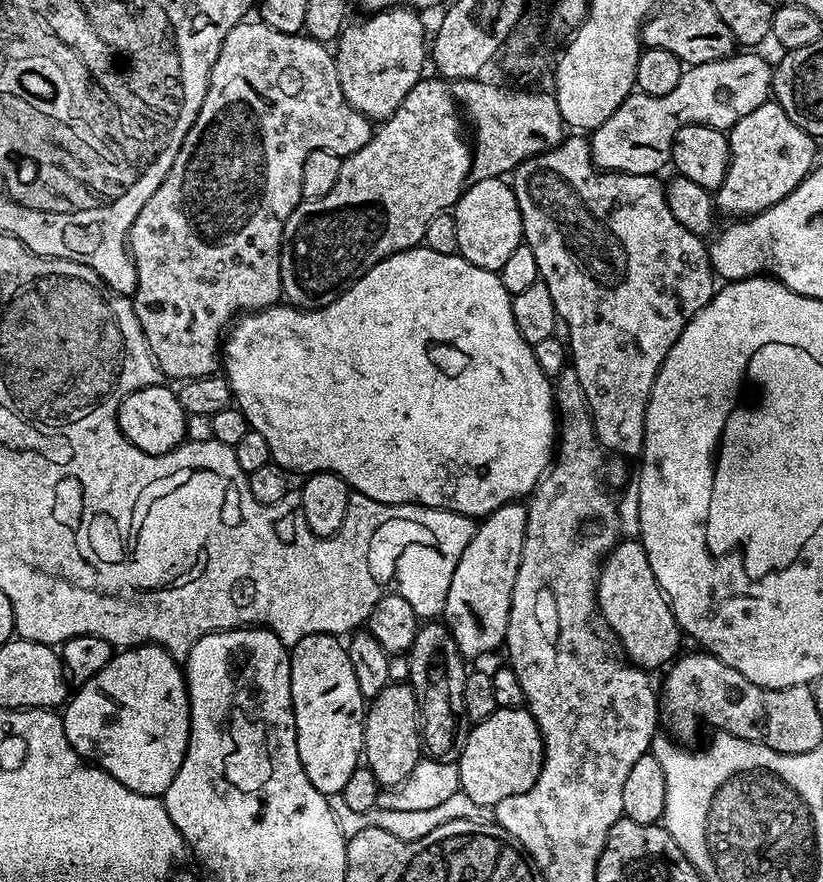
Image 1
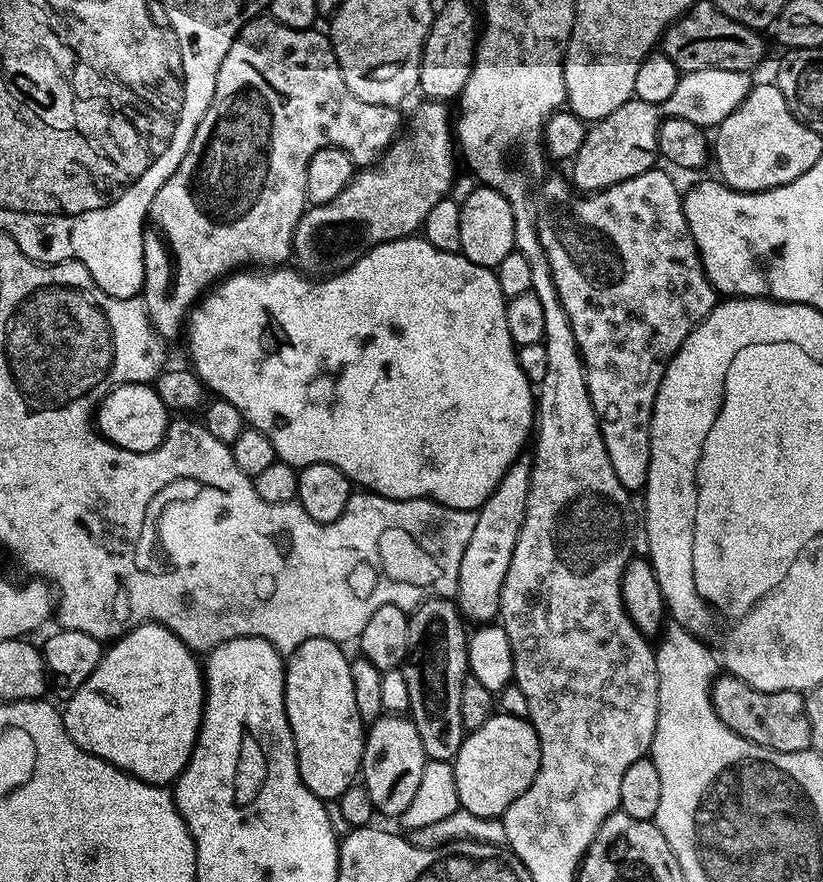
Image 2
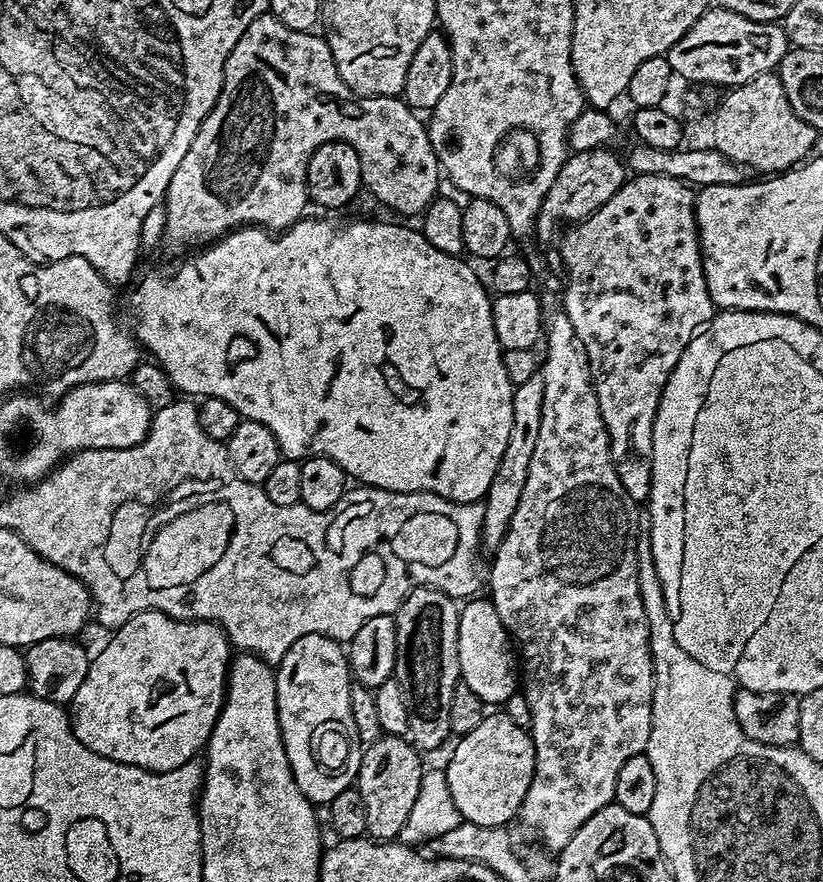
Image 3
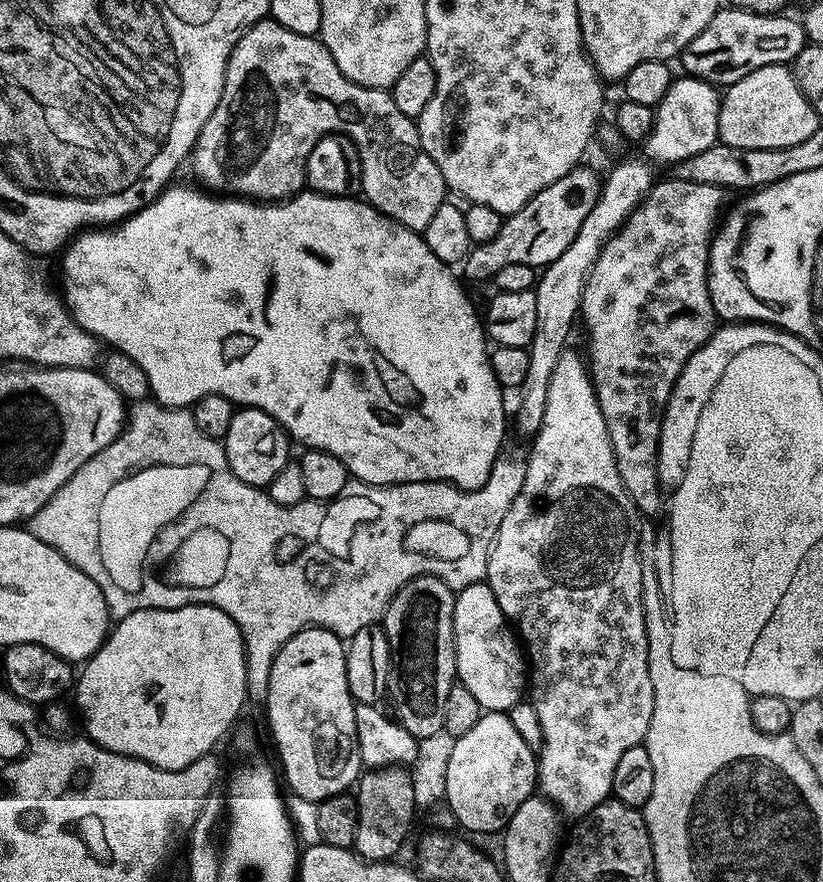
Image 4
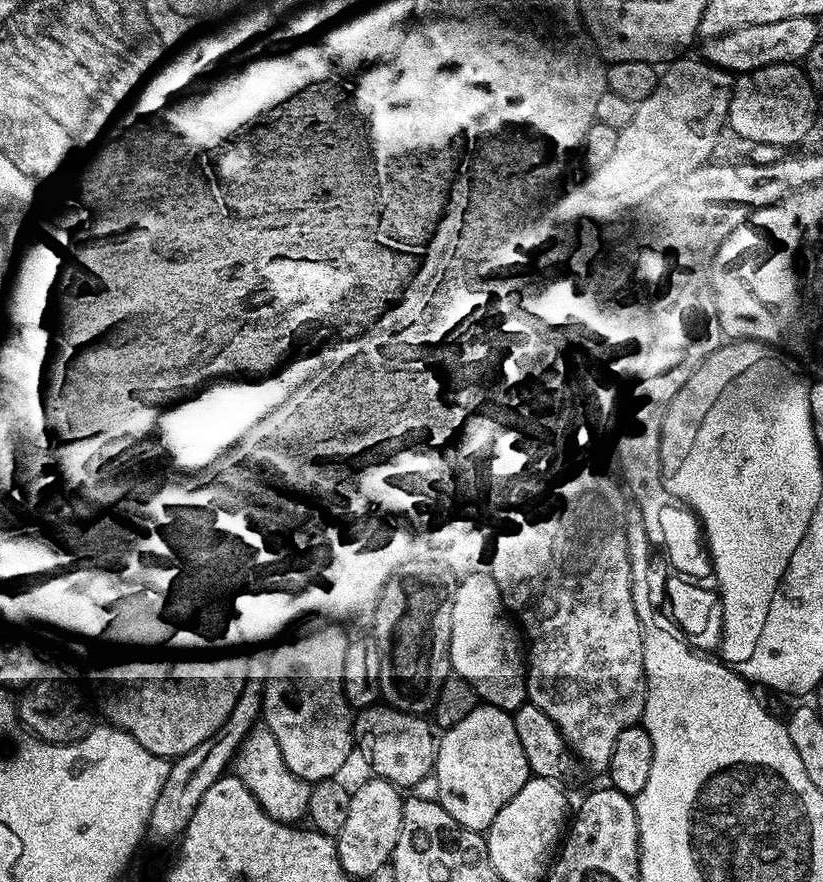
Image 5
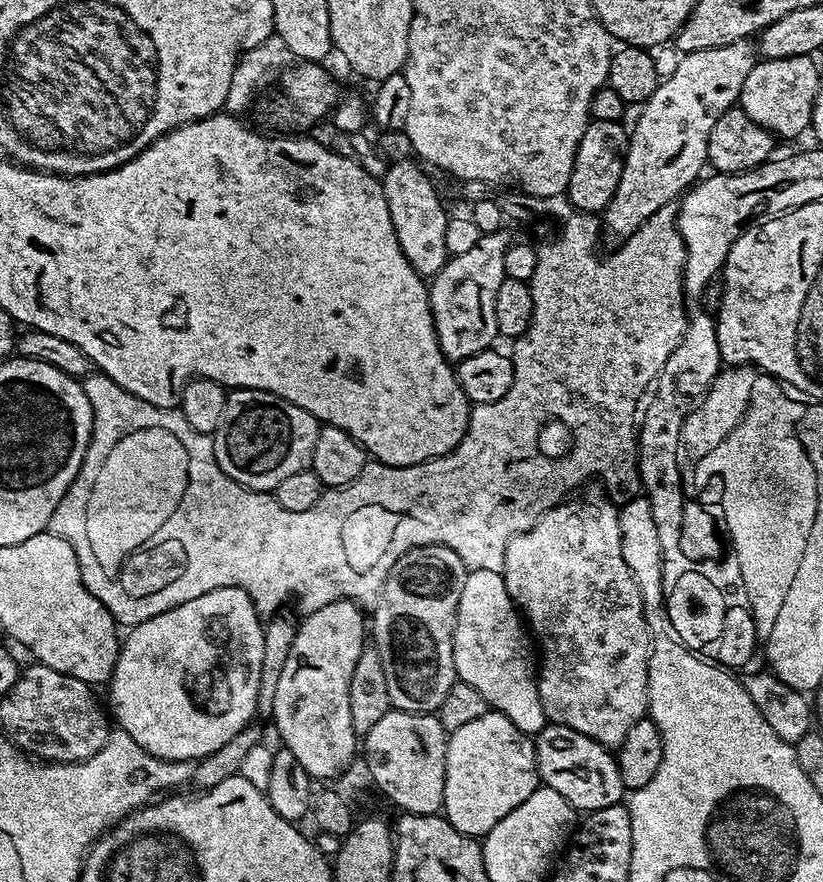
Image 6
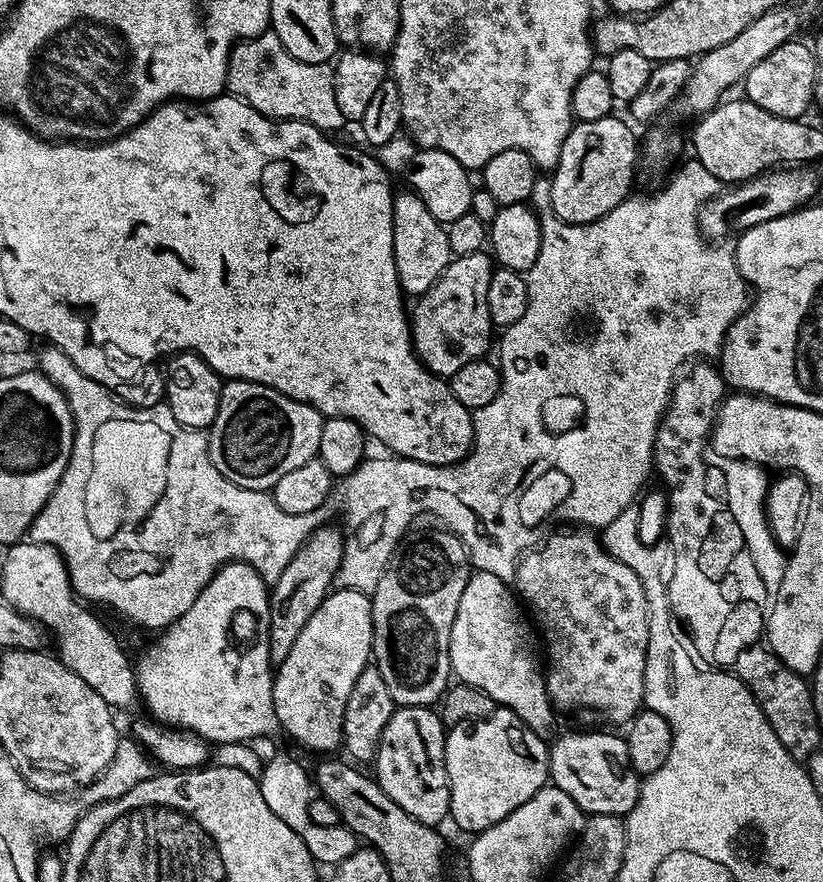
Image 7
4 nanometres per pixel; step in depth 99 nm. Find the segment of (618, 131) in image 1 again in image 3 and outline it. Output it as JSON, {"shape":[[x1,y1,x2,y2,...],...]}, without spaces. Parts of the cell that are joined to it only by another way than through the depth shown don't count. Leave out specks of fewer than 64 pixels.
{"shape":[[607,147,572,152,569,155,562,170,558,170,558,178,554,178,554,186,550,186,536,216,535,239,555,241,565,226,584,220,597,212,606,202,610,202,610,198,614,198,614,194,623,186,626,179,626,164,612,151,611,147]]}

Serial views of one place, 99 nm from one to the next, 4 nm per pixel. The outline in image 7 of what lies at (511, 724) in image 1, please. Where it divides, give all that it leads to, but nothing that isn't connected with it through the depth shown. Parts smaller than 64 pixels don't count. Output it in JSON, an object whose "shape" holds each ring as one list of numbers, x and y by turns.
{"shape":[[503,706,497,707,494,714,485,720,475,720,469,724,451,725,444,741,444,757,446,758,446,774,450,786,450,820,464,832,479,834,502,822,522,802,534,798,540,788,549,783,548,750,549,741,538,738,530,726,522,722,512,711]]}

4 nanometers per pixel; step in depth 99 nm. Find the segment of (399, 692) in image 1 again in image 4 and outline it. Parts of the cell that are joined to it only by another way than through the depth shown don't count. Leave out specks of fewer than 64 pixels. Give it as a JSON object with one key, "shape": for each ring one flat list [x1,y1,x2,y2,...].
{"shape":[[403,767,365,771,354,795,358,802,358,834,354,845,356,855,373,862,391,861,395,857,392,855,403,846,408,836,412,815,418,812,411,775]]}

